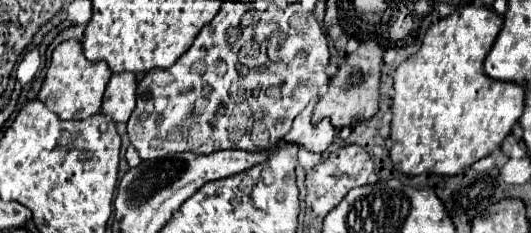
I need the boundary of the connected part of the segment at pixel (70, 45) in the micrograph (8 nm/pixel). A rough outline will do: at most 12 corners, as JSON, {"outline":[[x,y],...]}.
{"outline":[[57,45],[39,101],[63,121],[101,111],[111,71]]}

